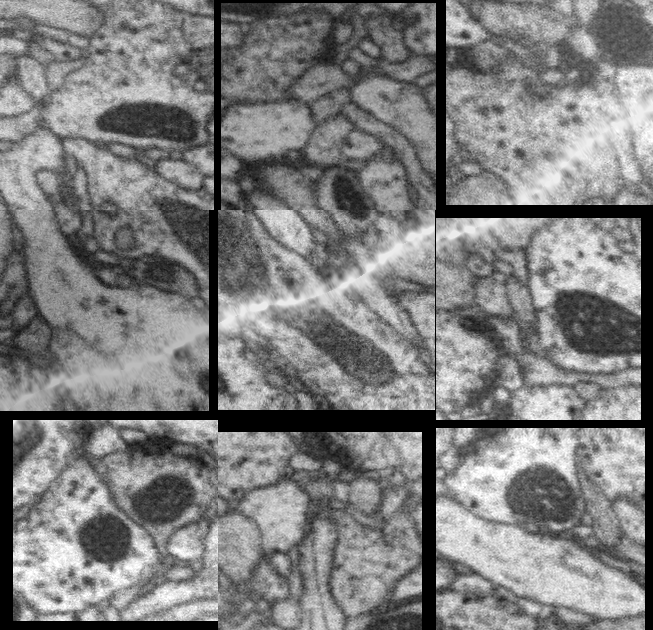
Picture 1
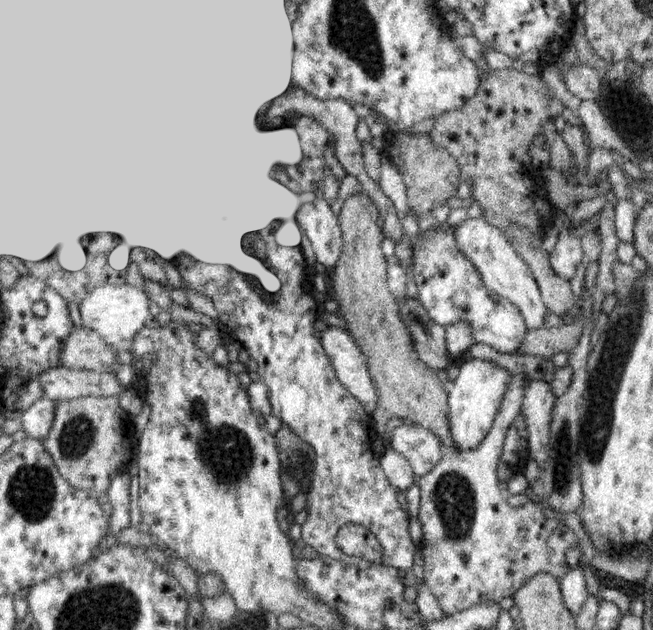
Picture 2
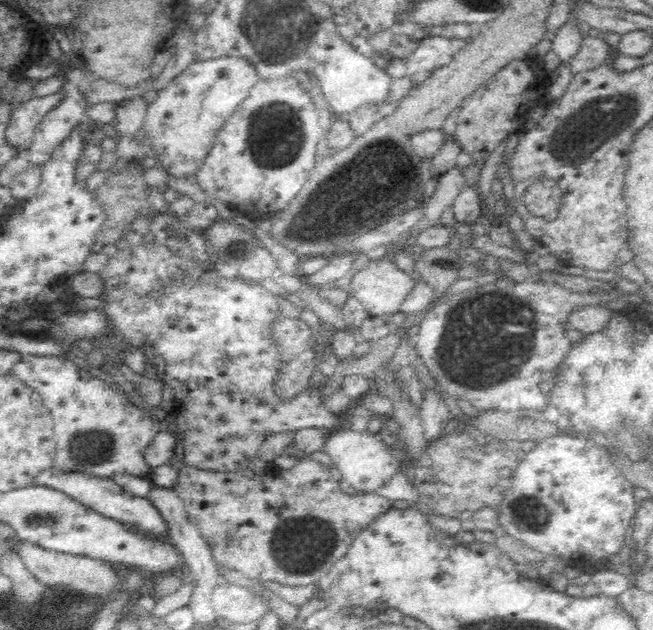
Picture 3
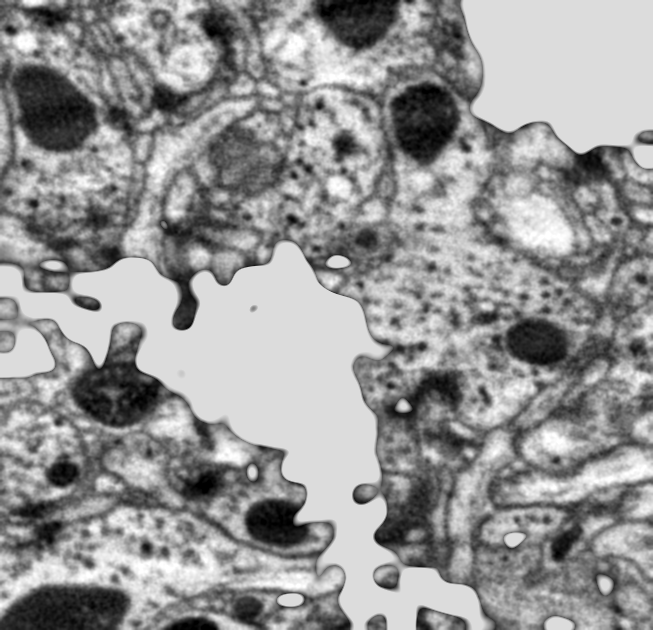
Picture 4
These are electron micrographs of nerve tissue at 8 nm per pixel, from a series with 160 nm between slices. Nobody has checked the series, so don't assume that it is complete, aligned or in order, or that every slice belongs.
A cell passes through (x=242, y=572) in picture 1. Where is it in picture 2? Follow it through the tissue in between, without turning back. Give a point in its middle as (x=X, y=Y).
(x=84, y=349)

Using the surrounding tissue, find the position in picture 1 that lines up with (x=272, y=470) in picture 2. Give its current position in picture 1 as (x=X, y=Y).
(x=167, y=301)

